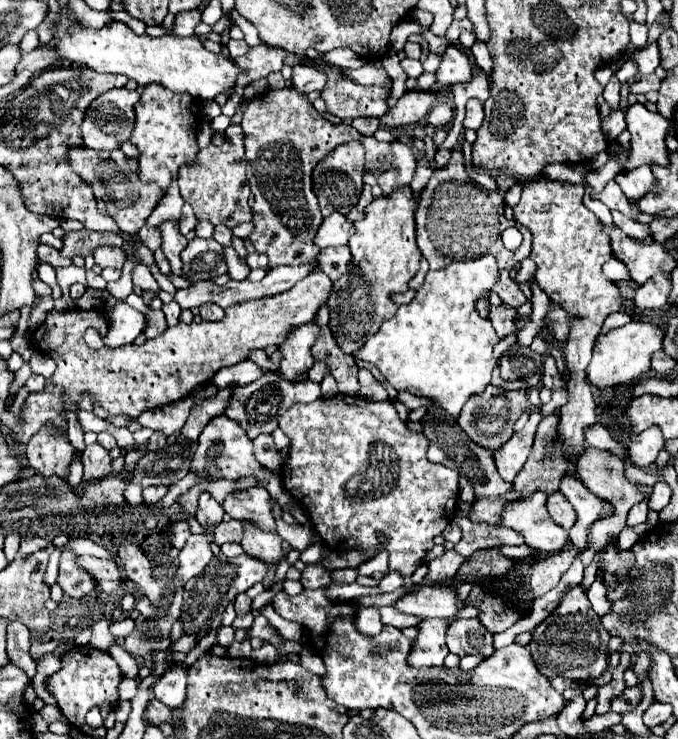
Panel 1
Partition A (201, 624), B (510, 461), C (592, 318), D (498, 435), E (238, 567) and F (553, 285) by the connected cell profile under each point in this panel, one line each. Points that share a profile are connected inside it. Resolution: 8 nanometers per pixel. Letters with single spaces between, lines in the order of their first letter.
A E
B
C F
D

